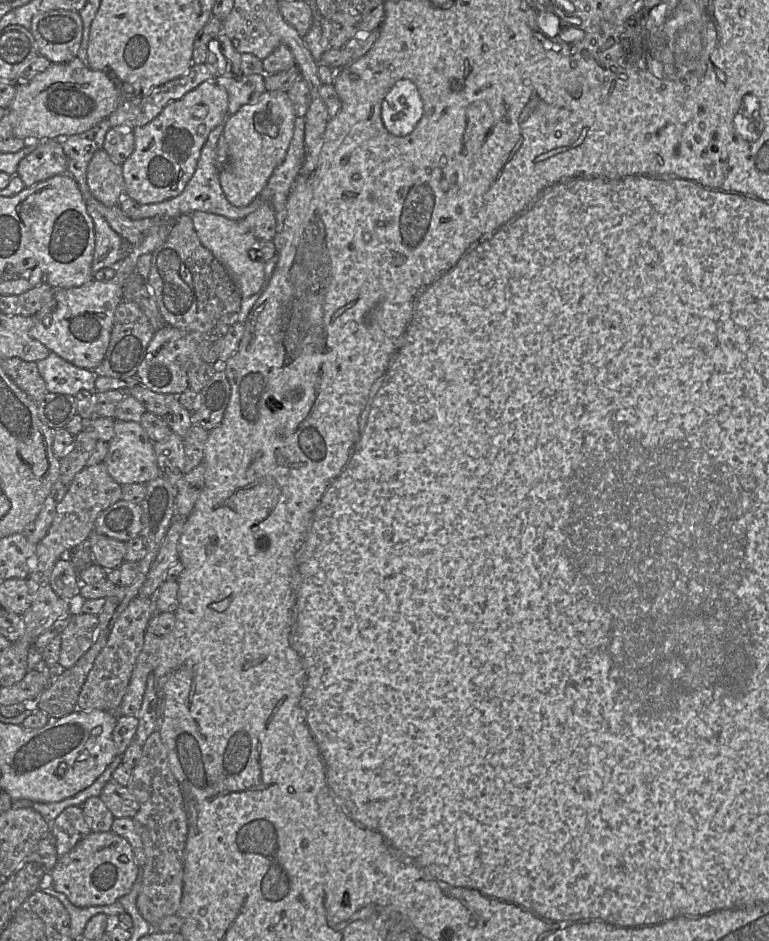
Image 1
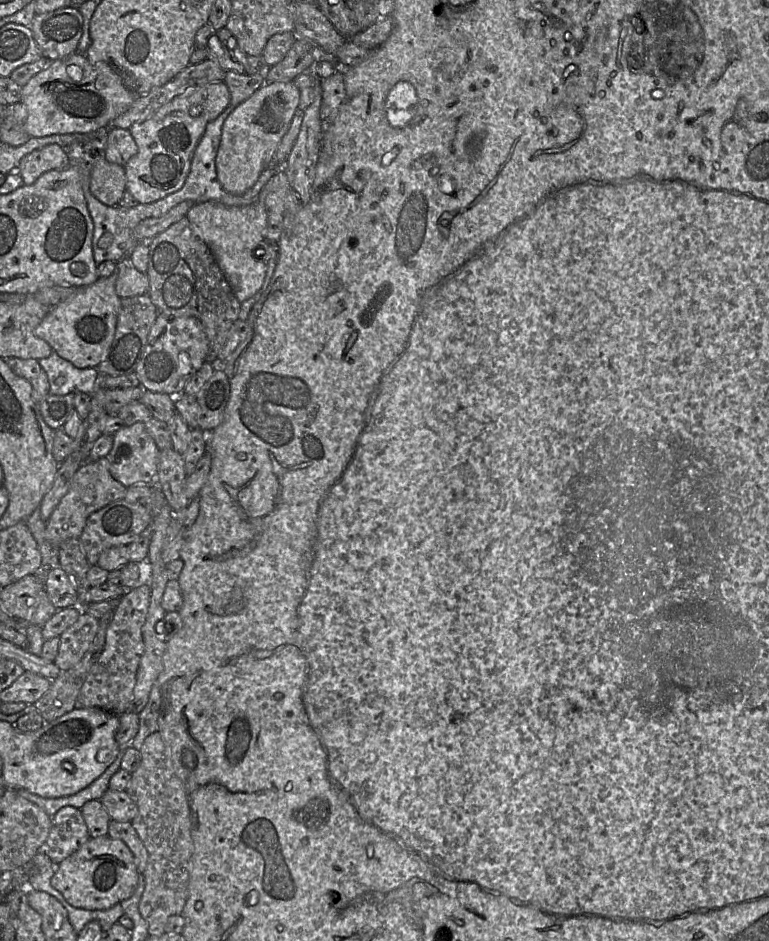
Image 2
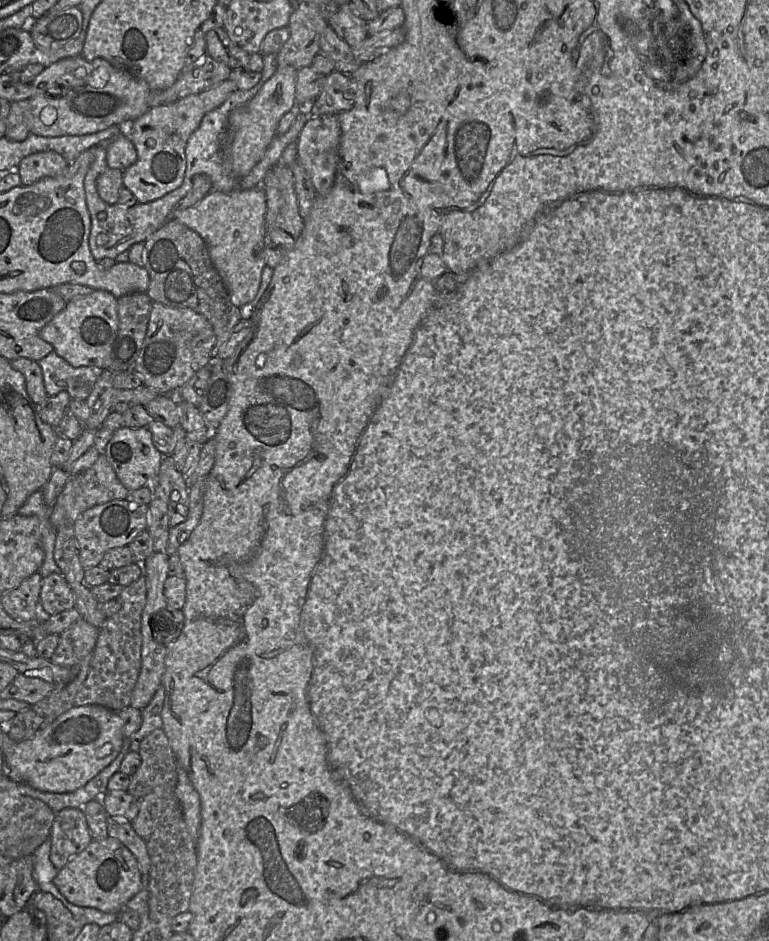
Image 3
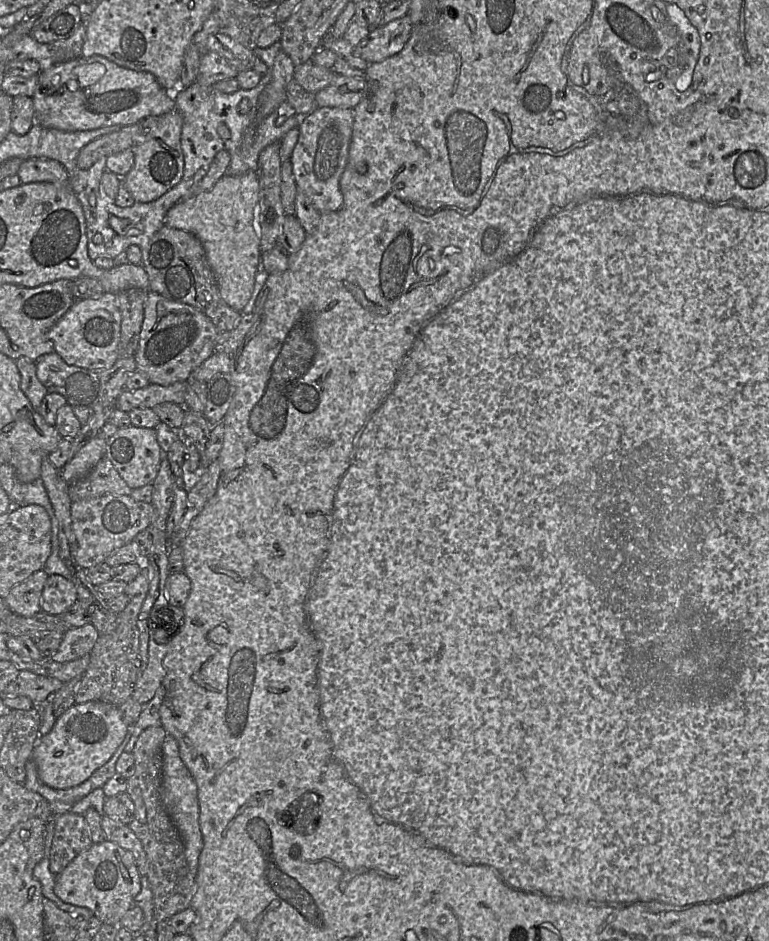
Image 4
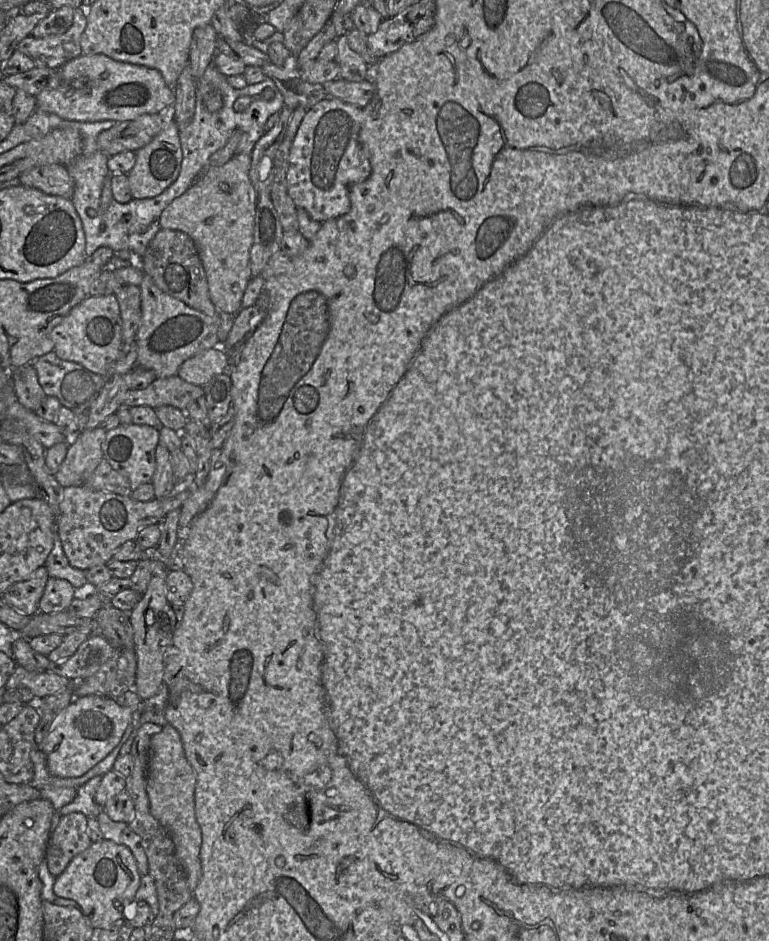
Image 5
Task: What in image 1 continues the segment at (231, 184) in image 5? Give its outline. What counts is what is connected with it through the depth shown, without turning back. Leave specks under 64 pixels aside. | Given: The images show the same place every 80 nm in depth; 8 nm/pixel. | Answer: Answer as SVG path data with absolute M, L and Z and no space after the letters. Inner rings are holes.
M195 211L190 215L201 244L224 266L238 287L242 298L247 299L259 292L265 279L265 263L257 260L252 251L252 246L259 240L247 230L240 229L238 220L204 211Z

